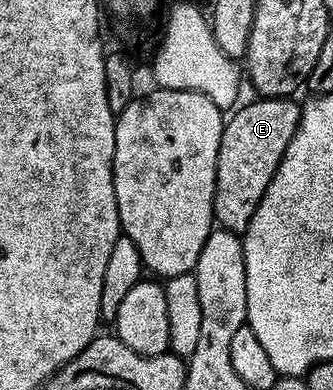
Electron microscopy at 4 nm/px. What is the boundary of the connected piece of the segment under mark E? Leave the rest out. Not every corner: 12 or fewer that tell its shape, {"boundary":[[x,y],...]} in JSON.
{"boundary":[[259,97],[226,120],[213,213],[242,233],[299,127],[300,104]]}

